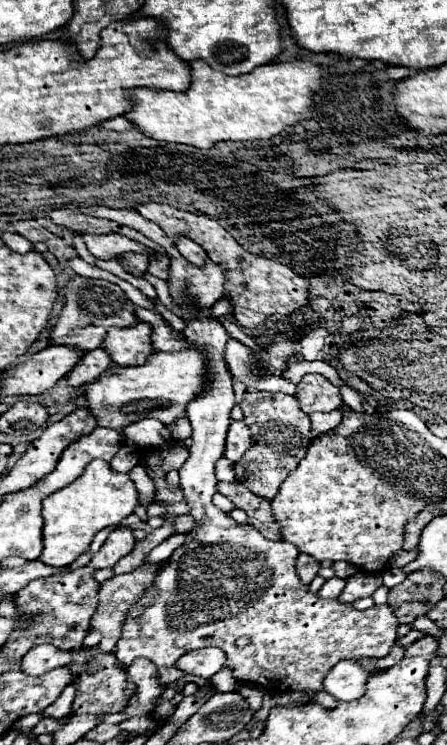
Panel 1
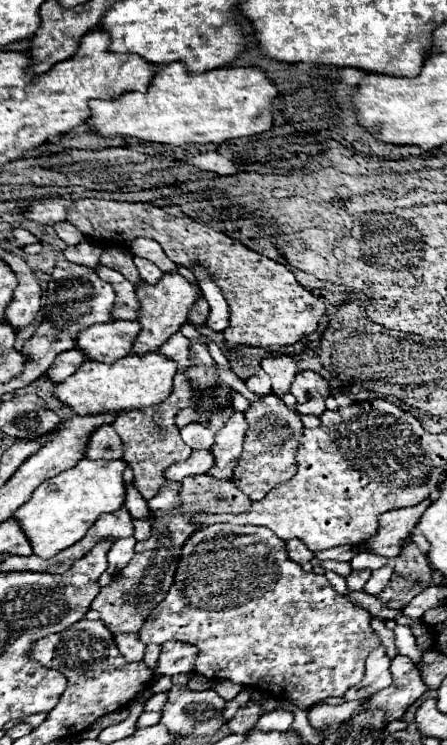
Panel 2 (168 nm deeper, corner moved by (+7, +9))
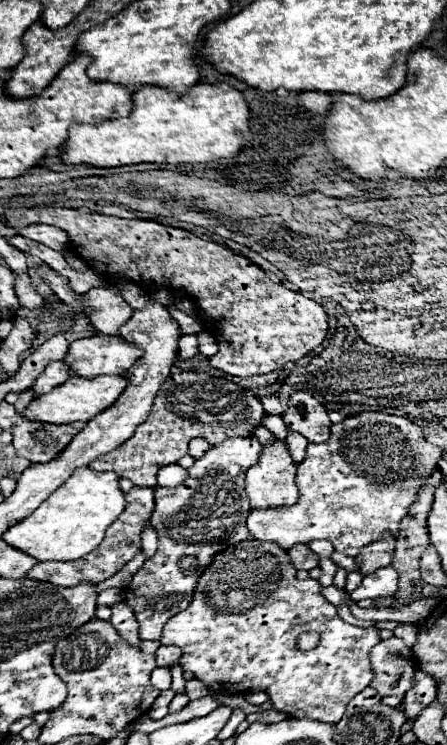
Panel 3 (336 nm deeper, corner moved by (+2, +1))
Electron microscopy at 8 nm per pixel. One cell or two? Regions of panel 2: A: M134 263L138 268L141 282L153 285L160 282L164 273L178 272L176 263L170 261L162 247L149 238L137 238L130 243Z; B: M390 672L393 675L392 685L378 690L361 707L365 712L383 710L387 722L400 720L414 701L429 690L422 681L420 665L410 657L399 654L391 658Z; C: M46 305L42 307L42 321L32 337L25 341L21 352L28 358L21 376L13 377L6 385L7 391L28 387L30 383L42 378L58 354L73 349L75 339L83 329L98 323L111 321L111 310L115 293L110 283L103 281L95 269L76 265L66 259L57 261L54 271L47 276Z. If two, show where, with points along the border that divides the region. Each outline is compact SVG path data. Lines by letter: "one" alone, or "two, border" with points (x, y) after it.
A: two, border (133, 256), (148, 258), (164, 272)
B: one
C: one

